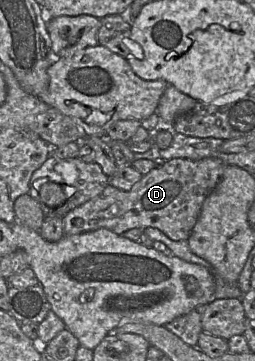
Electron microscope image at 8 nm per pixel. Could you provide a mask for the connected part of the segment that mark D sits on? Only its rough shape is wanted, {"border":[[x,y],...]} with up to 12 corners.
{"border":[[173,158],[129,191],[108,184],[64,235],[153,227],[187,240],[227,166]]}

